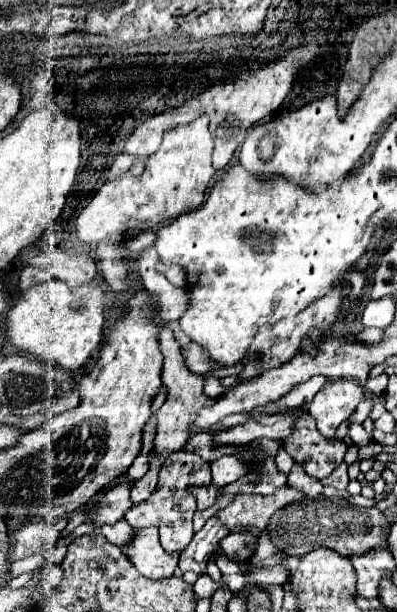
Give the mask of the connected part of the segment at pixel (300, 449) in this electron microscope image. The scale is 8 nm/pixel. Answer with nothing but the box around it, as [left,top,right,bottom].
[283,415,347,479]

